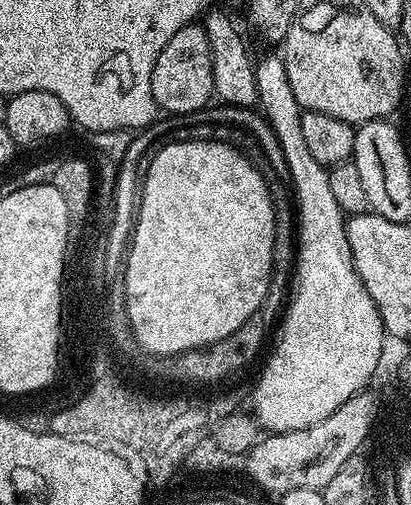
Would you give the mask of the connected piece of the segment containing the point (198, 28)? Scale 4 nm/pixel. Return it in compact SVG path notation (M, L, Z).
M202 22L186 23L177 29L177 33L173 33L169 45L161 49L157 65L153 65L151 88L156 108L160 112L168 111L171 117L189 117L195 111L204 110L212 102L215 95L213 53L209 49L209 37Z

